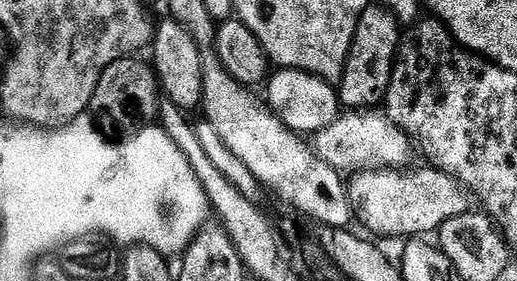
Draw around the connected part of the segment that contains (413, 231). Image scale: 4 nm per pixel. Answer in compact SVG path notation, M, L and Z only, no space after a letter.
M424 167L417 173L412 169L375 168L356 172L348 182L348 199L356 220L372 236L423 237L434 234L451 217L468 214L473 207L472 196L456 179L443 171Z

